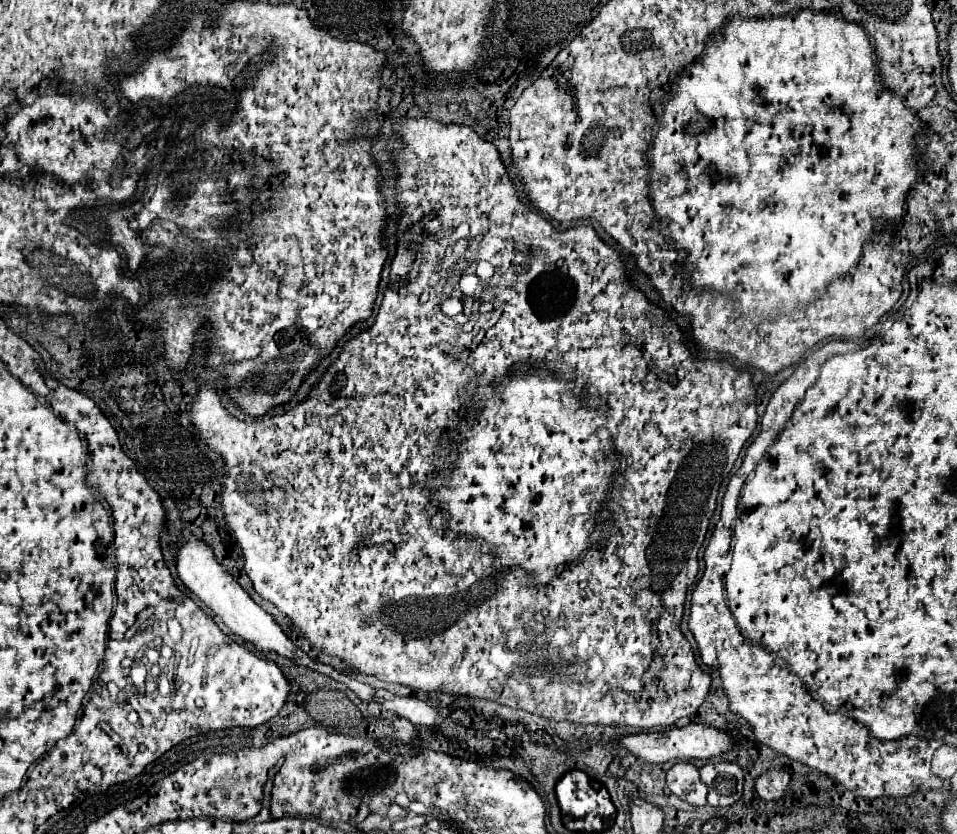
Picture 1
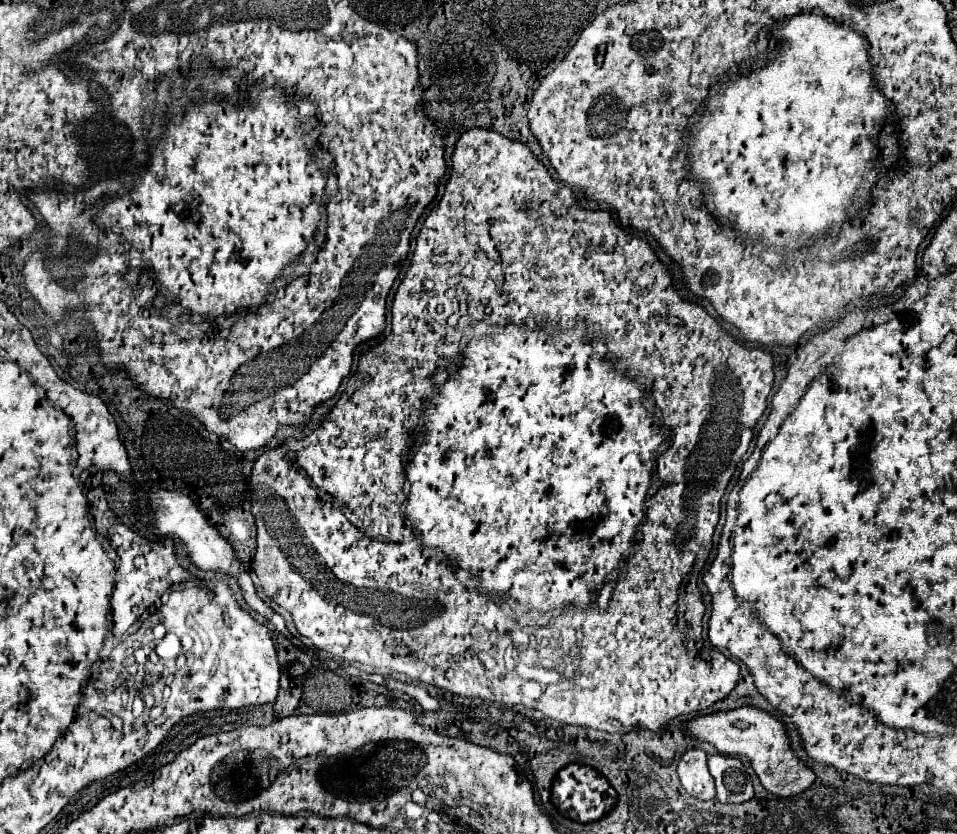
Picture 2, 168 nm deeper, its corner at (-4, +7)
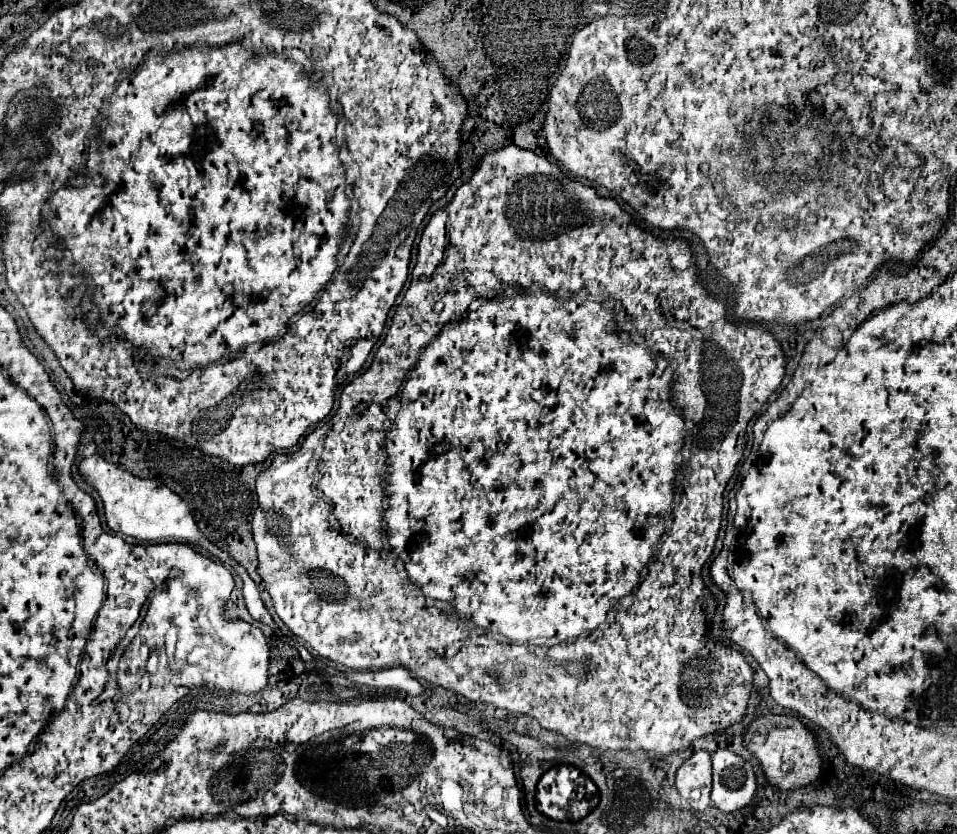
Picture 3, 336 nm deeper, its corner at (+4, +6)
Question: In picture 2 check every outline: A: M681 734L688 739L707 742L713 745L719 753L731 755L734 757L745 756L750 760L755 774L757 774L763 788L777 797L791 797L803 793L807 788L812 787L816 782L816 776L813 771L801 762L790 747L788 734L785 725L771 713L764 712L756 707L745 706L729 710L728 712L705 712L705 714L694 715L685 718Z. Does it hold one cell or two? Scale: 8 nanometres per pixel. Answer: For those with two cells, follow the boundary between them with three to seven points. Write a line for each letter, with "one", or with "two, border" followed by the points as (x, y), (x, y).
A: one

